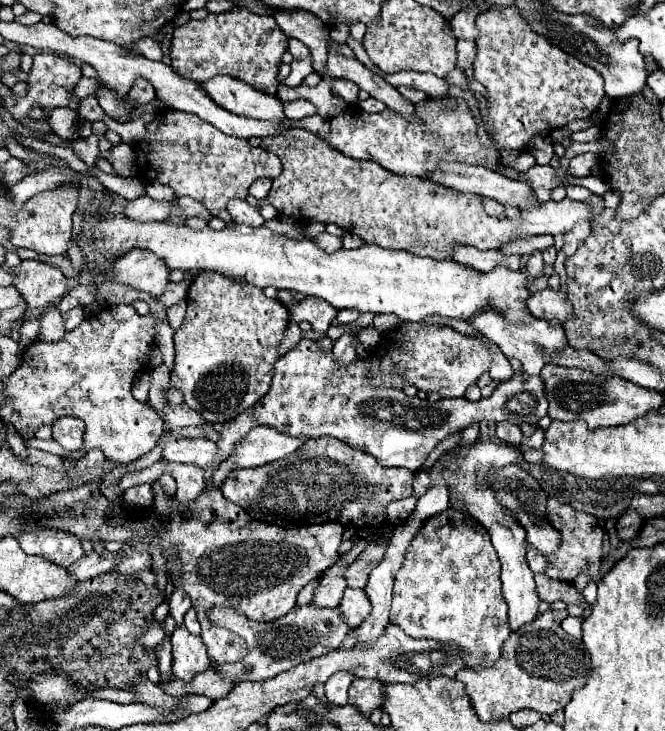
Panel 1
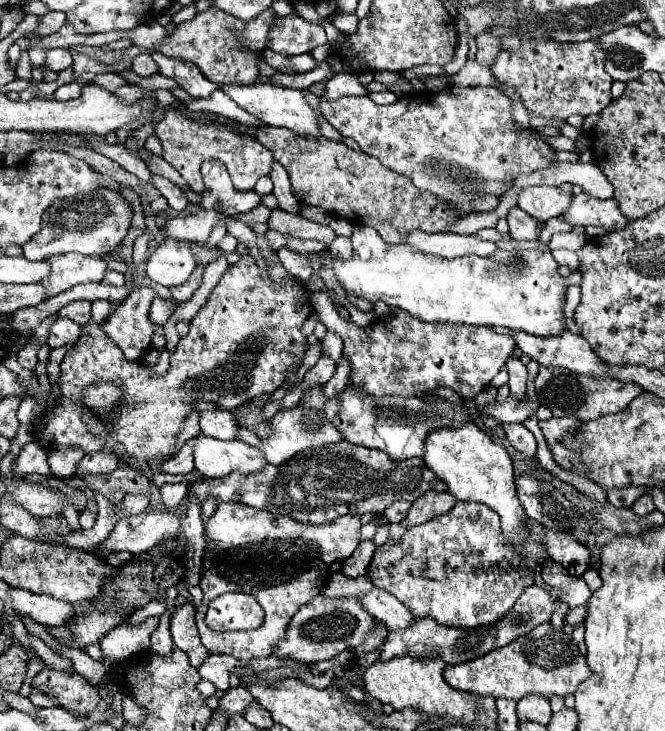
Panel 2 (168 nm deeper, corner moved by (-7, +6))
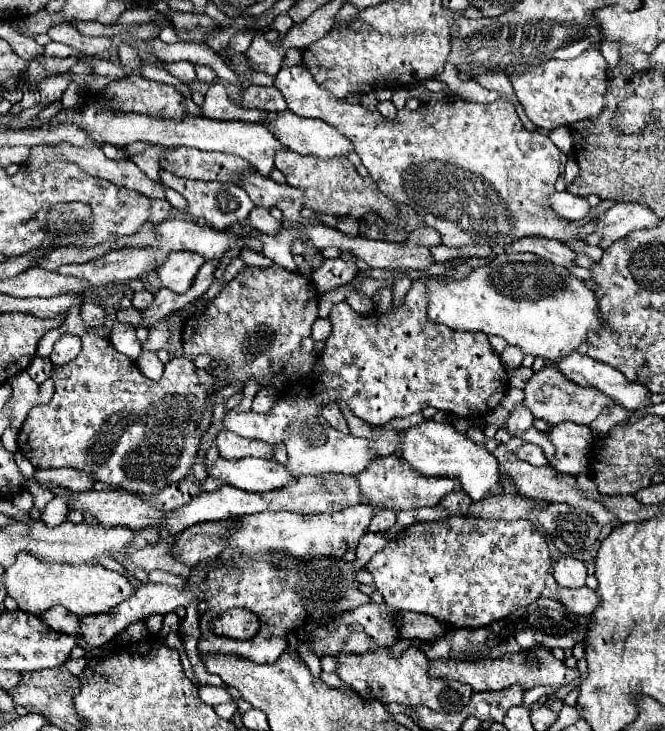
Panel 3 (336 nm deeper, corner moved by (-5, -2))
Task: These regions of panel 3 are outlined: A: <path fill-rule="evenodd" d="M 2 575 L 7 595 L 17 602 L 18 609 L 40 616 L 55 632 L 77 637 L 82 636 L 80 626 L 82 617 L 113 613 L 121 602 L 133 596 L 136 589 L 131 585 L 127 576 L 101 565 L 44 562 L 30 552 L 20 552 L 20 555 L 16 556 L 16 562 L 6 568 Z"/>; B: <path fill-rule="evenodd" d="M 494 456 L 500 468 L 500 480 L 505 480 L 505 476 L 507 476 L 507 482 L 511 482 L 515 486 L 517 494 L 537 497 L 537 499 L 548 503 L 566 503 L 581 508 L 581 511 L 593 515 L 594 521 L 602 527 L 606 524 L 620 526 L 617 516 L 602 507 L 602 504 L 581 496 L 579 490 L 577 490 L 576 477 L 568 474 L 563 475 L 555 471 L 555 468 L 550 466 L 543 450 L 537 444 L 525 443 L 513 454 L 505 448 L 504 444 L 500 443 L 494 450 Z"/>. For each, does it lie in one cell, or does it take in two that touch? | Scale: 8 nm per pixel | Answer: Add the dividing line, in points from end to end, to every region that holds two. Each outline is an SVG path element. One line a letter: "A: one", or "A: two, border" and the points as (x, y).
A: two, border (39, 615), (52, 605), (60, 604), (80, 618)
B: two, border (514, 455), (532, 465), (547, 464)

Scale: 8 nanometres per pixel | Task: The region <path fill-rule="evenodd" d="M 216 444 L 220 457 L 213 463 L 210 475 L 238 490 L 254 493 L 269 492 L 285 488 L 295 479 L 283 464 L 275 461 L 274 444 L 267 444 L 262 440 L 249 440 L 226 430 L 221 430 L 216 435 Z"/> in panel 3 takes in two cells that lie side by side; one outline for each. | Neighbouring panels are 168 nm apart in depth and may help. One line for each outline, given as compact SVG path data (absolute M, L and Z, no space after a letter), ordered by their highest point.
M221 430L216 435L216 444L220 458L226 458L226 460L248 457L266 458L266 460L275 458L273 456L274 444L267 444L262 440L249 440L226 430Z
M218 458L210 475L244 492L269 492L285 488L295 477L279 462L266 458L241 458L226 460Z

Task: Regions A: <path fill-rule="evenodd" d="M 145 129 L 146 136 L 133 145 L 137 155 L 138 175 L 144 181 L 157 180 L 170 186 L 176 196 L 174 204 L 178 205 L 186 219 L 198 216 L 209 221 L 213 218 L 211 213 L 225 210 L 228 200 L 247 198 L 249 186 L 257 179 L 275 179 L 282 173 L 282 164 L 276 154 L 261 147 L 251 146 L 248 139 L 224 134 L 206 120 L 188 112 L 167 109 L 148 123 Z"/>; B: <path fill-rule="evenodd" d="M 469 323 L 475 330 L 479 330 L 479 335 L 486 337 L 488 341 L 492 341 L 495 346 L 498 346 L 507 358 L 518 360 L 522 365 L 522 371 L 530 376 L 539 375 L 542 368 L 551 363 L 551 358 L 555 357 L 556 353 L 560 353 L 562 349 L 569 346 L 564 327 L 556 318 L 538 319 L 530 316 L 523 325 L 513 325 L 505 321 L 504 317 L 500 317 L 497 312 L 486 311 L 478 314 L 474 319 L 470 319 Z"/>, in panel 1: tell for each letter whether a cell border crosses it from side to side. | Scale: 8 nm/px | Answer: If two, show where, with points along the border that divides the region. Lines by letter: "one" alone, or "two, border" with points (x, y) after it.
A: two, border (176, 197), (189, 196), (196, 199), (210, 213)
B: one

